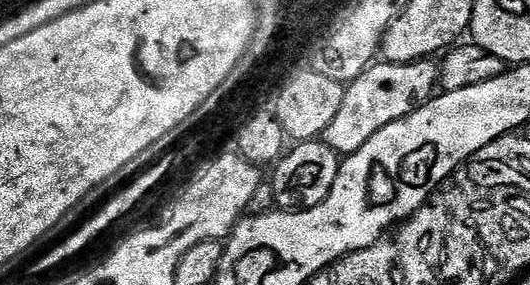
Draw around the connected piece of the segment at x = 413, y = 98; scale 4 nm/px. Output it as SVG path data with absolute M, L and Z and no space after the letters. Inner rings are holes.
M432 59L401 65L385 60L372 63L346 85L342 111L334 115L334 123L326 127L322 140L338 154L357 153L367 141L378 135L378 131L382 131L382 127L390 127L390 123L408 117L432 100L439 85L440 71L437 62Z

